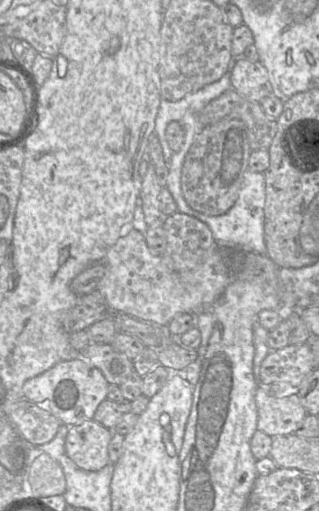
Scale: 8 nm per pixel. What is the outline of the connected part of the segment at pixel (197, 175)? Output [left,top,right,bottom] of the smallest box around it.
[180,118,251,216]

